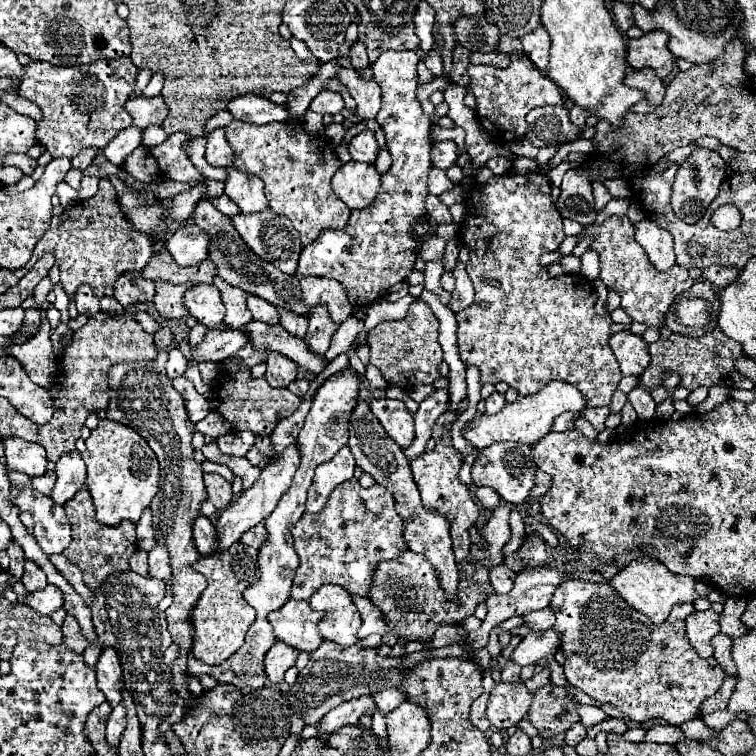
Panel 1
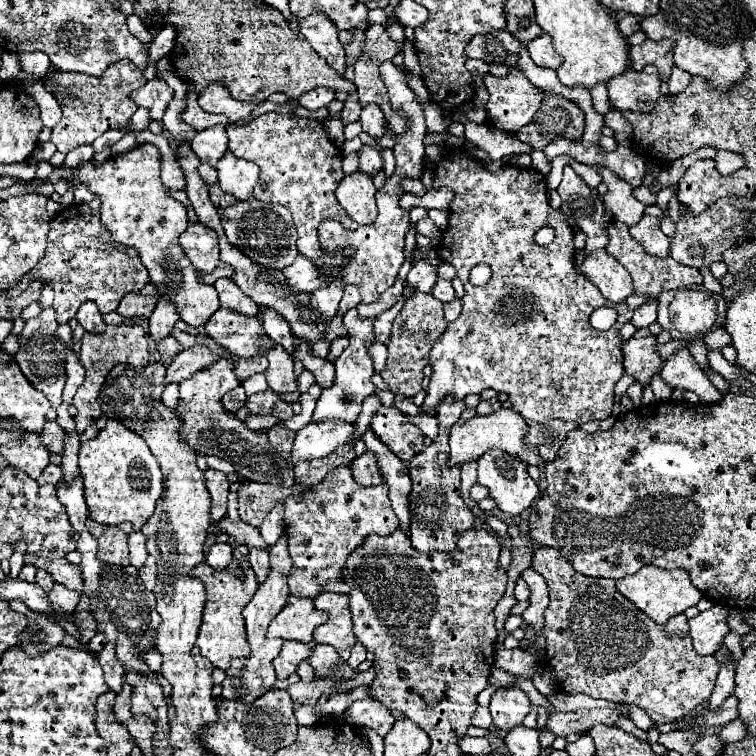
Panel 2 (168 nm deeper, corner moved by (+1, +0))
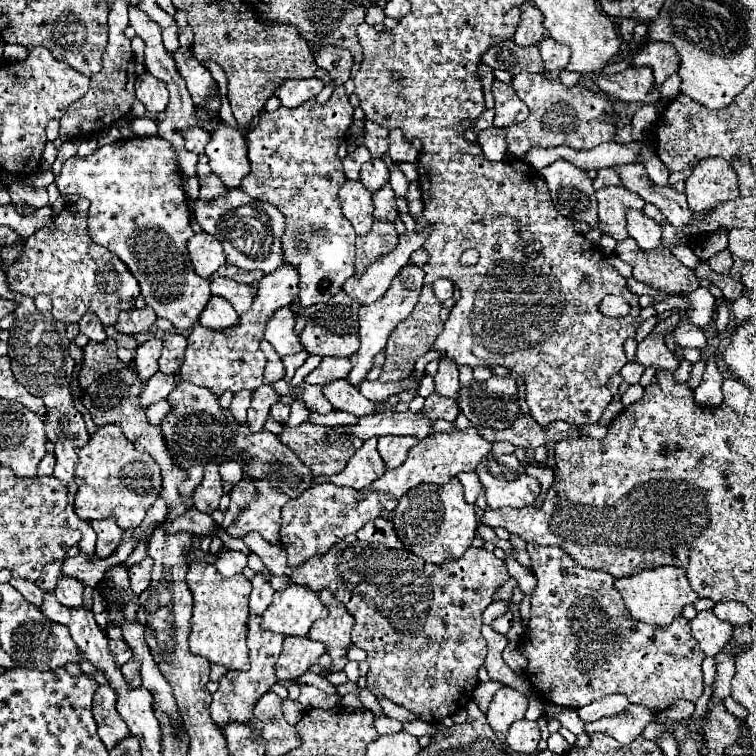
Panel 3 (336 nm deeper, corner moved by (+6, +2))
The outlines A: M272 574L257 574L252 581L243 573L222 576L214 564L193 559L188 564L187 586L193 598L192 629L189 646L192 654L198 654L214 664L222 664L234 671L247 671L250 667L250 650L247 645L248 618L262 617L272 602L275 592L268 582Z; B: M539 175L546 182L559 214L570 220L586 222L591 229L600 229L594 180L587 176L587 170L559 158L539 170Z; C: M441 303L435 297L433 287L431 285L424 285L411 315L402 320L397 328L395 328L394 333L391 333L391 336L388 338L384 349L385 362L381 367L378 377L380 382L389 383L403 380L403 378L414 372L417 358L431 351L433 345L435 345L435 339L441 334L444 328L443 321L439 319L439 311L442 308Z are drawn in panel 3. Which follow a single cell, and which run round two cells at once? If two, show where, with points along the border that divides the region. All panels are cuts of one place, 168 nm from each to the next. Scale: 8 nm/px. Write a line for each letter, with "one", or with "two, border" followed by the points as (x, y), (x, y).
A: two, border (252, 581), (249, 595), (250, 614)
B: one
C: one

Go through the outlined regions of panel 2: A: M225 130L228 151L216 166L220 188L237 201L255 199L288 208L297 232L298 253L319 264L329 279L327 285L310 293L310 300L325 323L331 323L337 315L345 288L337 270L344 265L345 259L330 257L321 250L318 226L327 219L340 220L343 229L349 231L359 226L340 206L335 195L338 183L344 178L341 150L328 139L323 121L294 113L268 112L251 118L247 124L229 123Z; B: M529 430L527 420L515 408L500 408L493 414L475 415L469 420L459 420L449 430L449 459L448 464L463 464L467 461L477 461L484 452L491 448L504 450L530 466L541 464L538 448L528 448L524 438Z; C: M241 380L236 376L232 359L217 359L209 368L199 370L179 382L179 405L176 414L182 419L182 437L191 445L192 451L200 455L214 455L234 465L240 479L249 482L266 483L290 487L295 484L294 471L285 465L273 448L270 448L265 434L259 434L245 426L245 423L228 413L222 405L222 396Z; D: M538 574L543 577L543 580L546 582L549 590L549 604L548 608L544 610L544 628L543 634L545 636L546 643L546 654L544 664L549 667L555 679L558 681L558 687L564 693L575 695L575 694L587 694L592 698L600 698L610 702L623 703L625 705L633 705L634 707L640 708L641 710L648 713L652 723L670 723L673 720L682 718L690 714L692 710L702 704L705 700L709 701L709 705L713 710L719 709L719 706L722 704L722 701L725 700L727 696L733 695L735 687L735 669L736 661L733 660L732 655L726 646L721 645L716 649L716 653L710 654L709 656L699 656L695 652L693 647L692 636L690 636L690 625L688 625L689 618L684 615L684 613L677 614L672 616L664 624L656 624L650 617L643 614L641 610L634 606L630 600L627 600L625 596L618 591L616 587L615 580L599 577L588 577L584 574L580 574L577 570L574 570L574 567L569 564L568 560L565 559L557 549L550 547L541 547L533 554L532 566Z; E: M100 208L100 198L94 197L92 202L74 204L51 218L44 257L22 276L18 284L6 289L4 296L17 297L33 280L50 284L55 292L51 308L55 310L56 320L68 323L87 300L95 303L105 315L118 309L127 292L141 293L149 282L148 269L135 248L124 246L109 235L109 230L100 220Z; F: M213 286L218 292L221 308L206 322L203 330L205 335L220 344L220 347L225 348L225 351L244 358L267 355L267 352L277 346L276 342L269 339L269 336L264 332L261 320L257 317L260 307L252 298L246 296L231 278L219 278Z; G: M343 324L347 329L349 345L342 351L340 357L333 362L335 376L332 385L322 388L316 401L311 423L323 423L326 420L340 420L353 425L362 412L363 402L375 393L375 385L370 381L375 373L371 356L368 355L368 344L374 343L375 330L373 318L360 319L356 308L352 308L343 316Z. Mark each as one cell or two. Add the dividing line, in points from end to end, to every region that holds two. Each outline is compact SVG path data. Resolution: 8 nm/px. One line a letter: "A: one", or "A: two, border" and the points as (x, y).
A: two, border (228, 151), (237, 157), (252, 161), (258, 168), (257, 181), (252, 191), (253, 198)
B: one
C: one
D: two, border (714, 655), (719, 667), (715, 683), (708, 697), (709, 700)
E: one
F: two, border (221, 308), (226, 307), (240, 314), (256, 316)
G: one

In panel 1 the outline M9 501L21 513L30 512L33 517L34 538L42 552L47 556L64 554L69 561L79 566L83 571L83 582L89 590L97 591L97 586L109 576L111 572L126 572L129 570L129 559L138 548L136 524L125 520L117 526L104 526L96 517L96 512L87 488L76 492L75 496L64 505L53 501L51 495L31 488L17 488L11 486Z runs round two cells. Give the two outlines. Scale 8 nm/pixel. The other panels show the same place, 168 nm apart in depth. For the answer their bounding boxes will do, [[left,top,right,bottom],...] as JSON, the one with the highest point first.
[[9,486,72,556],[62,488,138,591]]

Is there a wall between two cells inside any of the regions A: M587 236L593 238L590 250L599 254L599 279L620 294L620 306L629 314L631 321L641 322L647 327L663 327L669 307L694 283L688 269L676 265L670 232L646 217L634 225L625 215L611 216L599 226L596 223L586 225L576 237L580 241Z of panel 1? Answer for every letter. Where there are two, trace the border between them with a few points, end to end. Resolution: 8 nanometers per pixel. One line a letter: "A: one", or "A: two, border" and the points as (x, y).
A: two, border (634, 225), (634, 239), (657, 268), (663, 270), (676, 265)

